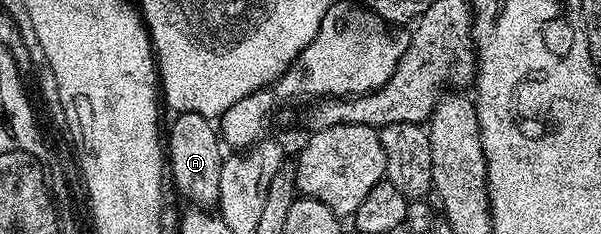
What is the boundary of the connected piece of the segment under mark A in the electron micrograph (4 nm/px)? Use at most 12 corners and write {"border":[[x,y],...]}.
{"border":[[174,118],[169,177],[195,207],[219,203],[221,137],[212,118]]}

